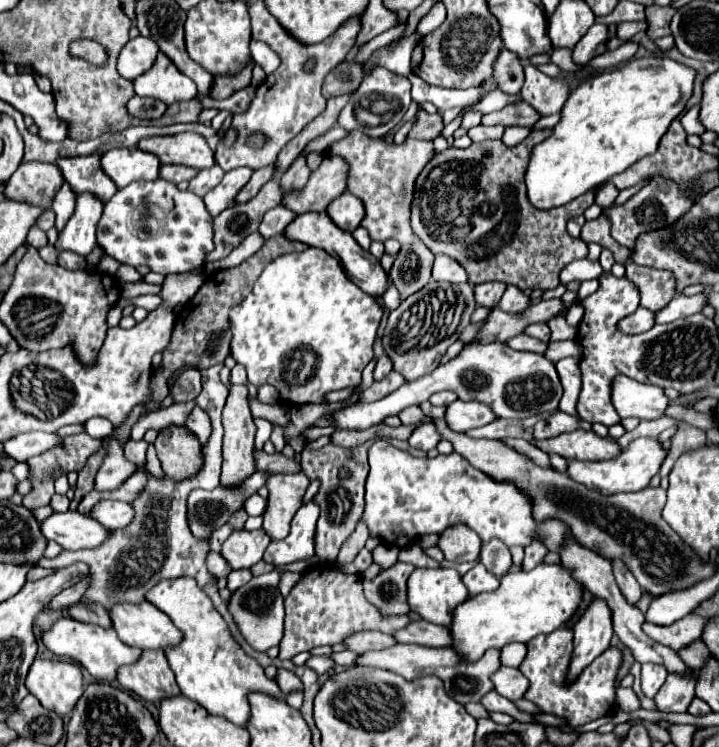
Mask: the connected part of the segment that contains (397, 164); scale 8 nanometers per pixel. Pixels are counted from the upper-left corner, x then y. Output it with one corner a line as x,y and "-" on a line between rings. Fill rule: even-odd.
351,131
345,139
335,141
329,149
329,153
339,157
341,151
347,151
345,159
349,161
347,191
365,203
365,219
361,225
369,231
371,239
385,241
389,237
395,237
399,239
399,243
411,243
415,239
415,233
411,231
409,225
409,205
413,199
413,185
421,169
433,157
433,143
405,139
401,145
393,145
371,139
359,131

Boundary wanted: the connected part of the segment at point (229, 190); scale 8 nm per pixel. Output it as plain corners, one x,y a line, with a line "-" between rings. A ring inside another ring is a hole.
239,167
239,169
233,169
233,171
229,171
229,173
225,173
223,181
203,197
207,211
209,211
213,217
217,217
223,209
231,207
235,195
237,195
237,193
241,191
241,187
249,181
251,173
253,173
251,167

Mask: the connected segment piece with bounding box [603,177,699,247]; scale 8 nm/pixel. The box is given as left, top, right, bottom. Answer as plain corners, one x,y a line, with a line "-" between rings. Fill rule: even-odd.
655,177
649,183
645,183
633,197
629,197
623,205
613,205
609,209
603,209
603,215
611,221
611,237
621,243
631,247
635,237
647,229
661,229
665,225
671,225
673,221
677,221
695,201
699,199
699,195
695,199
687,199
681,195
681,191
677,189
677,185
673,181
665,181
663,177

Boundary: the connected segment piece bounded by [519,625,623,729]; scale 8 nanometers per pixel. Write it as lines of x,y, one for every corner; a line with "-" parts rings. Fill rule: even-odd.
567,625
559,627
555,633
533,637
527,643
527,657
519,665
519,671
529,679
529,689
523,695
535,703
543,713
553,713
565,719
565,725
577,729
589,721
611,715
615,709
615,691
617,691
617,673
623,663
623,653
617,647
605,649
583,673
567,685
567,665
571,665
571,629

